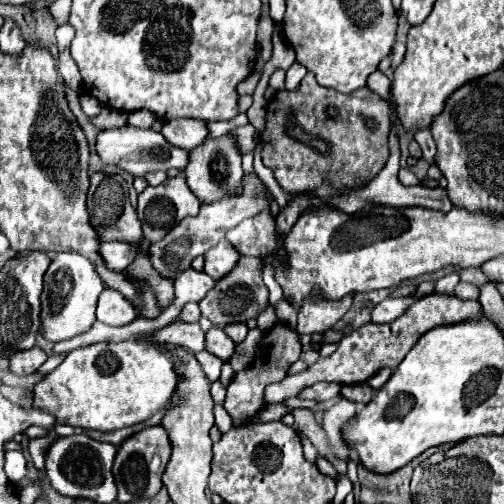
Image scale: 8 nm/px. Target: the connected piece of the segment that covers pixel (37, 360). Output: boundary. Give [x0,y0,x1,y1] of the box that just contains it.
[10,347,48,375]

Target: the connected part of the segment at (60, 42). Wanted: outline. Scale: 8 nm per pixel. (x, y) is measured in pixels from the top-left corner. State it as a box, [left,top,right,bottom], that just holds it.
[55,22,75,51]

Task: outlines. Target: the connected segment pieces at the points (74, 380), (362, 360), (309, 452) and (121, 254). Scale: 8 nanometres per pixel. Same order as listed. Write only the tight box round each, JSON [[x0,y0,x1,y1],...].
[[32,339,178,433],[304,293,482,385],[297,431,316,463],[100,243,134,271]]

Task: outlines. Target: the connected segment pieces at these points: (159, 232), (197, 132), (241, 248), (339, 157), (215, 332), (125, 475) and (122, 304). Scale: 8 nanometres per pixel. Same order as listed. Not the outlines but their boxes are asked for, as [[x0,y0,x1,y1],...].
[[138,175,200,243],[160,119,208,151],[226,211,276,259],[262,73,390,193],[206,327,234,361],[112,425,172,503],[96,287,136,325]]

